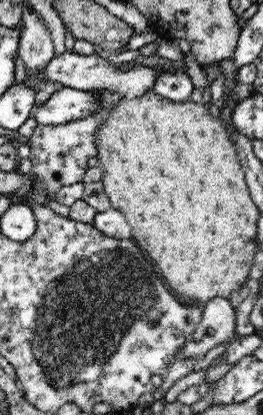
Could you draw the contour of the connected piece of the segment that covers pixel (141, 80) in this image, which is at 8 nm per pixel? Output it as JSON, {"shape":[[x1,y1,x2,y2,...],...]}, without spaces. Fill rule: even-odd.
{"shape":[[67,52,55,56,49,61,48,65,44,68,43,72,38,72,35,76,29,74,26,69,26,78,36,77,45,83,59,83,62,87,69,87,70,89,77,89,80,91,90,90,109,90,115,92,115,97,142,97,145,93,154,90,154,81,158,79,160,69,151,69,151,67,143,67,136,65,135,69,129,71,118,71,112,63,99,57,97,54,85,56,78,53]]}

